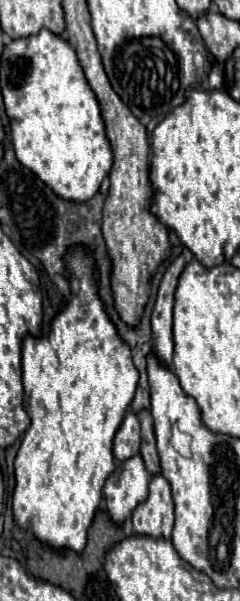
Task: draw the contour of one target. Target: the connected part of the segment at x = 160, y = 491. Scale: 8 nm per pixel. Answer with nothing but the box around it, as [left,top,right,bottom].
[133,473,173,537]

